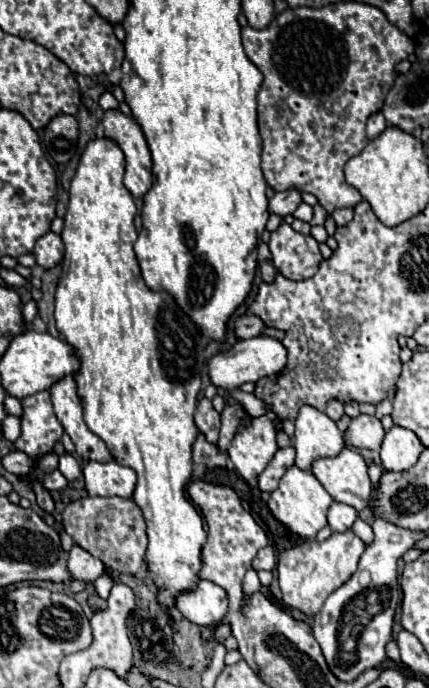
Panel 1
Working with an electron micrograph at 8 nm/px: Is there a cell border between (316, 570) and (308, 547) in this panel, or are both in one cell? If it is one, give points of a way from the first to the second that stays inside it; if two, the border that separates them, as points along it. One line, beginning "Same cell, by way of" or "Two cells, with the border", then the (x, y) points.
Same cell, by way of (321, 567)

